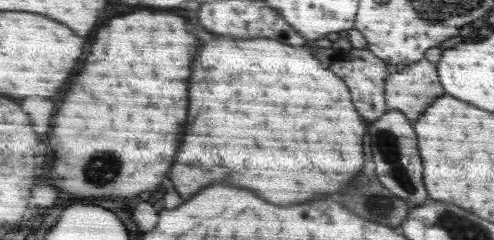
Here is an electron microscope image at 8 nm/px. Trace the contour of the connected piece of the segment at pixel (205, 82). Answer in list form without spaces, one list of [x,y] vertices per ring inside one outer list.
[[[217,36],[213,42],[203,44],[197,50],[197,58],[193,60],[193,102],[189,104],[189,130],[185,130],[185,142],[181,144],[181,154],[177,154],[177,162],[173,164],[173,174],[169,178],[175,184],[175,190],[181,194],[183,200],[189,200],[199,190],[207,188],[213,182],[229,182],[229,186],[245,186],[249,190],[257,190],[261,198],[269,198],[269,202],[277,202],[279,206],[301,204],[313,198],[321,198],[331,192],[341,192],[349,186],[349,182],[361,172],[363,168],[363,136],[365,124],[361,115],[357,114],[350,90],[342,78],[331,70],[327,70],[317,58],[313,58],[307,48],[289,46],[271,38],[251,38],[247,40],[233,40],[229,36]]]

